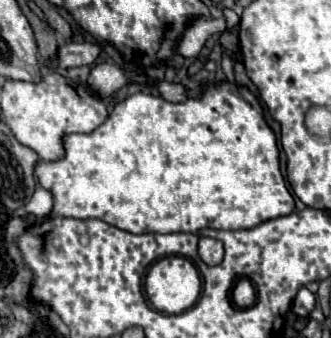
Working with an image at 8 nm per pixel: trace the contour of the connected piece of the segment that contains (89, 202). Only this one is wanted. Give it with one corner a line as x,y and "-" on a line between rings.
224,82
220,86
212,86
200,98
188,98
182,104
168,102
162,96
136,92
132,96
128,96
126,100
118,102
114,106
112,114
94,132
90,132
90,134
66,134
64,136
64,152
66,154
62,160
56,160
56,162
38,160
38,164
34,166
34,176
36,176
38,184
54,196
54,208
50,212
52,218
78,218
78,220
98,218
98,220
104,220
104,222
108,222
120,230
132,232
132,234
146,234
146,232
160,232
160,234
190,232
190,234
194,234
202,228
216,228
216,230
254,228
266,220
280,218
280,216
294,212
294,196
286,188
286,182
280,174
276,136
262,116
262,106
250,90
238,88
236,84
230,84
230,82

